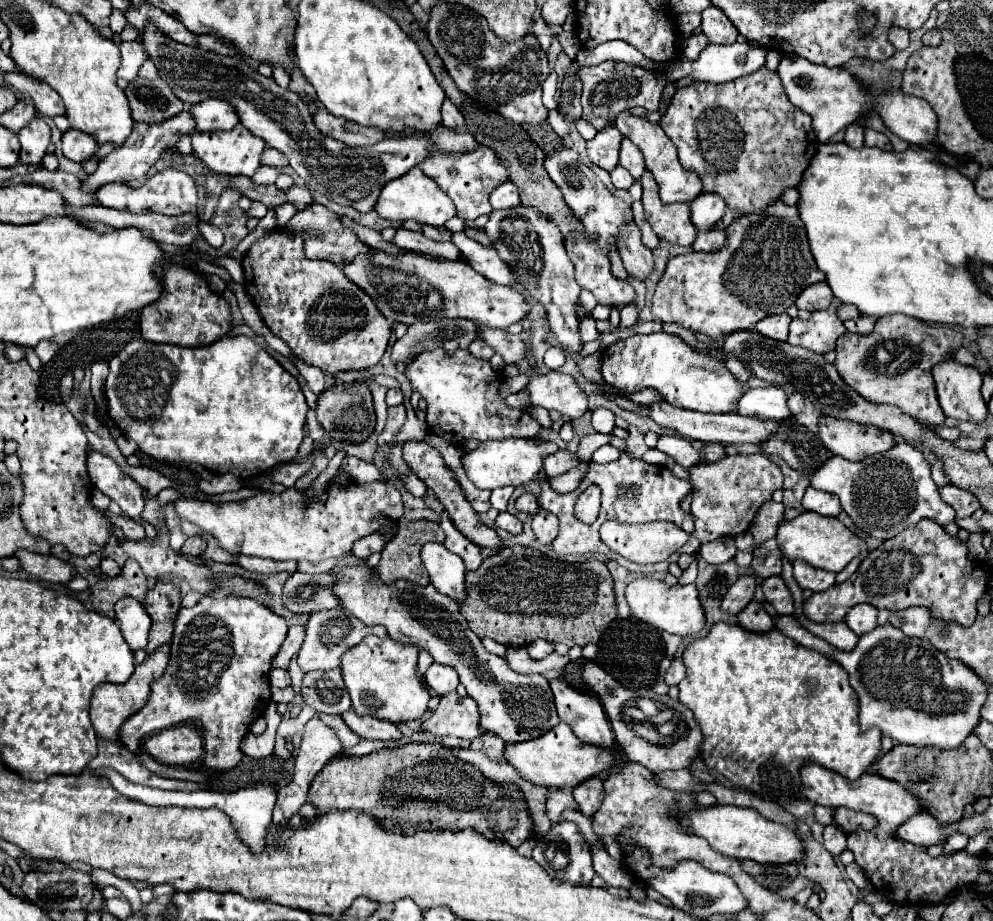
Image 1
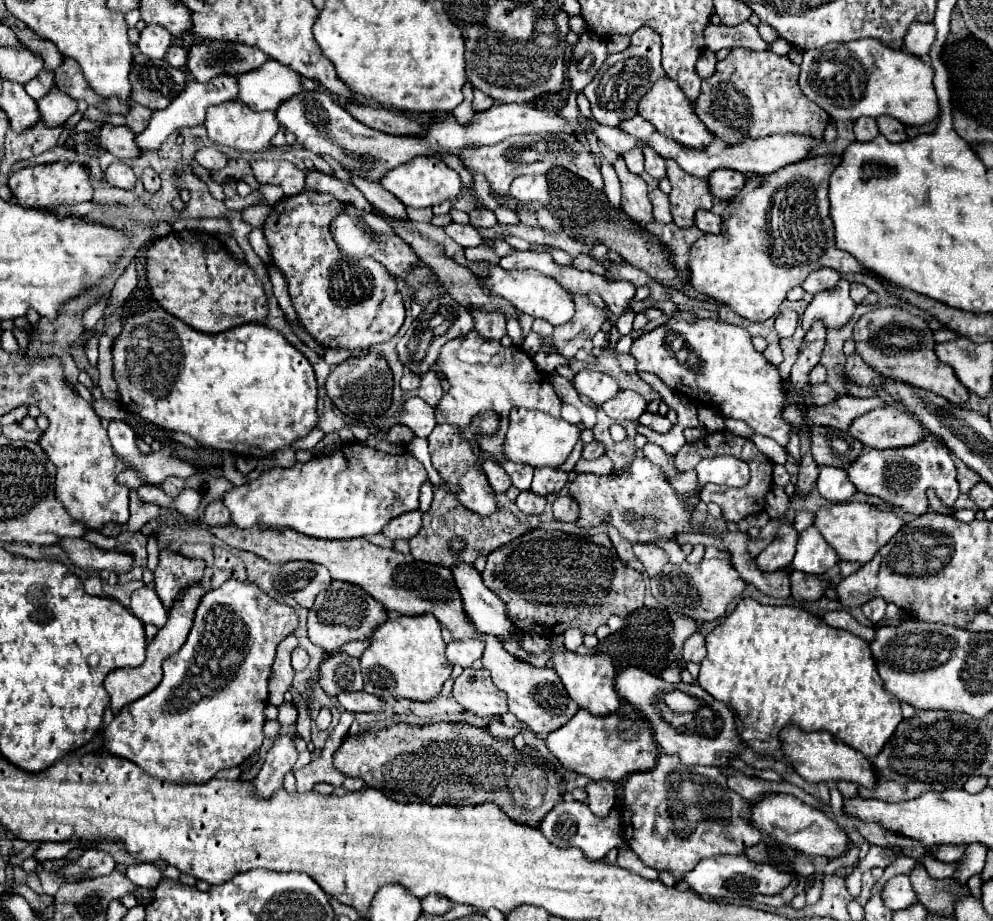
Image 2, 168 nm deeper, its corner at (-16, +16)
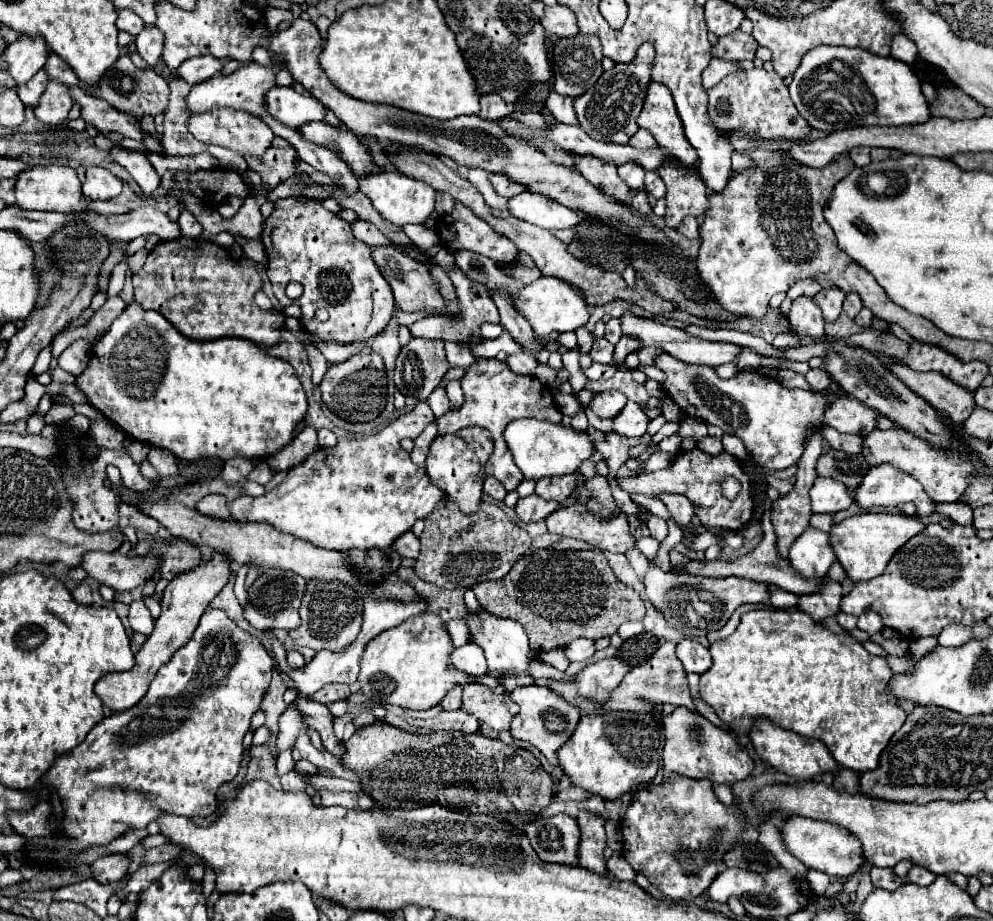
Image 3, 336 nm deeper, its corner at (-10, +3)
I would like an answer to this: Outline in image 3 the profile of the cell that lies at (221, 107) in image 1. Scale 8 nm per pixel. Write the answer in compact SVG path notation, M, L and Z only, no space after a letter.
M274 87L270 89L268 111L274 119L300 127L310 121L324 121L326 107L312 95L300 95L292 87Z

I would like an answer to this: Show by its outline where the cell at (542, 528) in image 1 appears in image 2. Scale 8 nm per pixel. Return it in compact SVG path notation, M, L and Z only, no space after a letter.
M558 496L552 504L554 518L560 522L574 522L576 518L576 500L572 496Z

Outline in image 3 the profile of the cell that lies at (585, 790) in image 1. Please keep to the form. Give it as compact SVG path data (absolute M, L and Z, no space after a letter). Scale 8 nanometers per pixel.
M580 811L578 813L578 827L580 827L580 843L578 843L578 865L598 873L606 875L606 861L604 861L604 847L606 847L606 833L604 833L604 819Z

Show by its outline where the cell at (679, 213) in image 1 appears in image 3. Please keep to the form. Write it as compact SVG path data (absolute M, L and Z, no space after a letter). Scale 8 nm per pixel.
M672 159L664 161L658 167L658 175L664 179L668 193L666 193L666 225L676 229L686 215L700 217L706 213L706 185L698 171L682 169Z

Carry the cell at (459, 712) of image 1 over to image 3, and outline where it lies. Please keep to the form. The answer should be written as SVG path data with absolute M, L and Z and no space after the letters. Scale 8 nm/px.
M472 683L464 689L462 711L488 723L494 731L502 731L510 729L510 721L518 715L520 707L510 699L510 693L502 685L490 689L486 685Z

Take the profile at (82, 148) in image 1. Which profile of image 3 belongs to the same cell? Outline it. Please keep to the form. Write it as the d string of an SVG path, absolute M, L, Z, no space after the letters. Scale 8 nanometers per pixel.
M112 149L110 155L134 177L134 181L140 185L140 189L146 195L150 195L160 185L160 177L146 155L138 151L126 151L126 149Z

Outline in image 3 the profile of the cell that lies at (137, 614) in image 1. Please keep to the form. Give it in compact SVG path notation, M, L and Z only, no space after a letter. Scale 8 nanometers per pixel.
M132 601L130 603L130 625L134 631L138 633L144 633L144 635L150 635L152 629L154 629L154 619L148 611L148 607L142 603L142 601Z

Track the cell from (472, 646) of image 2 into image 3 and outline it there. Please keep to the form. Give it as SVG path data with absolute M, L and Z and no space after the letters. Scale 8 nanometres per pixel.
M466 643L464 647L454 649L450 659L464 673L470 673L476 677L482 677L488 673L488 663L484 659L484 651L476 643Z

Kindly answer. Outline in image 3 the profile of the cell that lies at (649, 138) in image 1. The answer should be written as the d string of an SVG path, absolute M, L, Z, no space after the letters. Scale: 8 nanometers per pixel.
M650 81L642 113L638 115L638 125L648 129L660 147L668 149L670 153L678 153L678 159L684 165L696 163L698 155L682 133L682 121L678 121L674 101L664 85Z

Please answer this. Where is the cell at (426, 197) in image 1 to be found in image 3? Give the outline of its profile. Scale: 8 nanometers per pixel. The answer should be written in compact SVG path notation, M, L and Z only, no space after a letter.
M388 169L388 171L376 171L368 173L358 181L358 189L372 201L374 209L390 223L394 225L406 225L406 223L424 223L430 213L434 211L434 195L436 191L430 189L430 185L408 177L400 173L398 169Z

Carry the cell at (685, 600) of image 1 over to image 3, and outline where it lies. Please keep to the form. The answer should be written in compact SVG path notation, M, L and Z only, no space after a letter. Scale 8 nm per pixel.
M654 561L644 577L646 585L646 597L652 605L656 605L670 627L680 629L688 637L704 637L712 629L718 631L726 625L726 621L732 617L732 613L744 605L744 603L766 603L770 605L770 593L768 585L746 581L746 579L710 579L710 577L686 577L686 575L674 575L660 571Z

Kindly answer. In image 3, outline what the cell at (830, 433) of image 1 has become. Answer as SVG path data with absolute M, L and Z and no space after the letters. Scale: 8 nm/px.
M876 429L874 433L868 433L864 437L864 447L862 455L870 465L882 465L882 463L892 463L894 467L904 469L910 473L914 479L922 483L926 489L928 497L938 501L938 503L954 503L968 487L968 475L974 471L974 465L968 455L952 453L948 449L938 449L926 439L920 439L904 429L890 429L882 431Z

